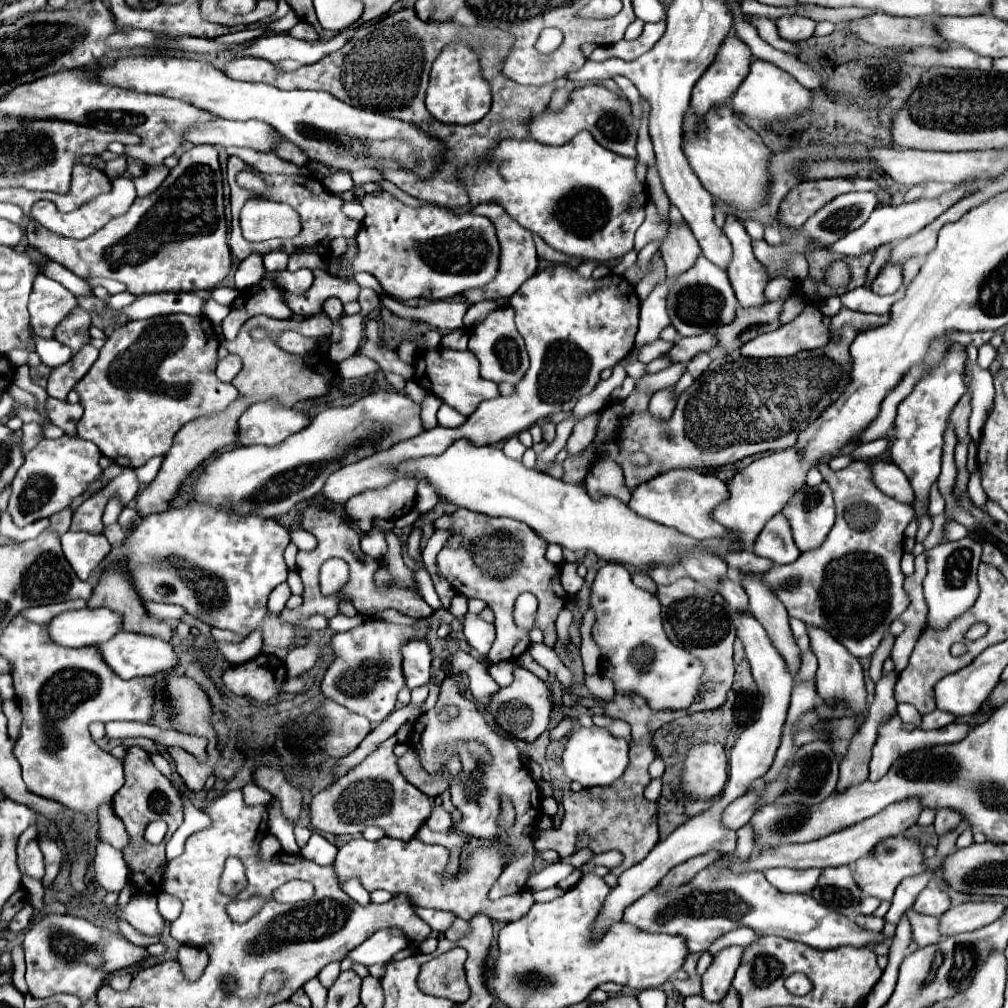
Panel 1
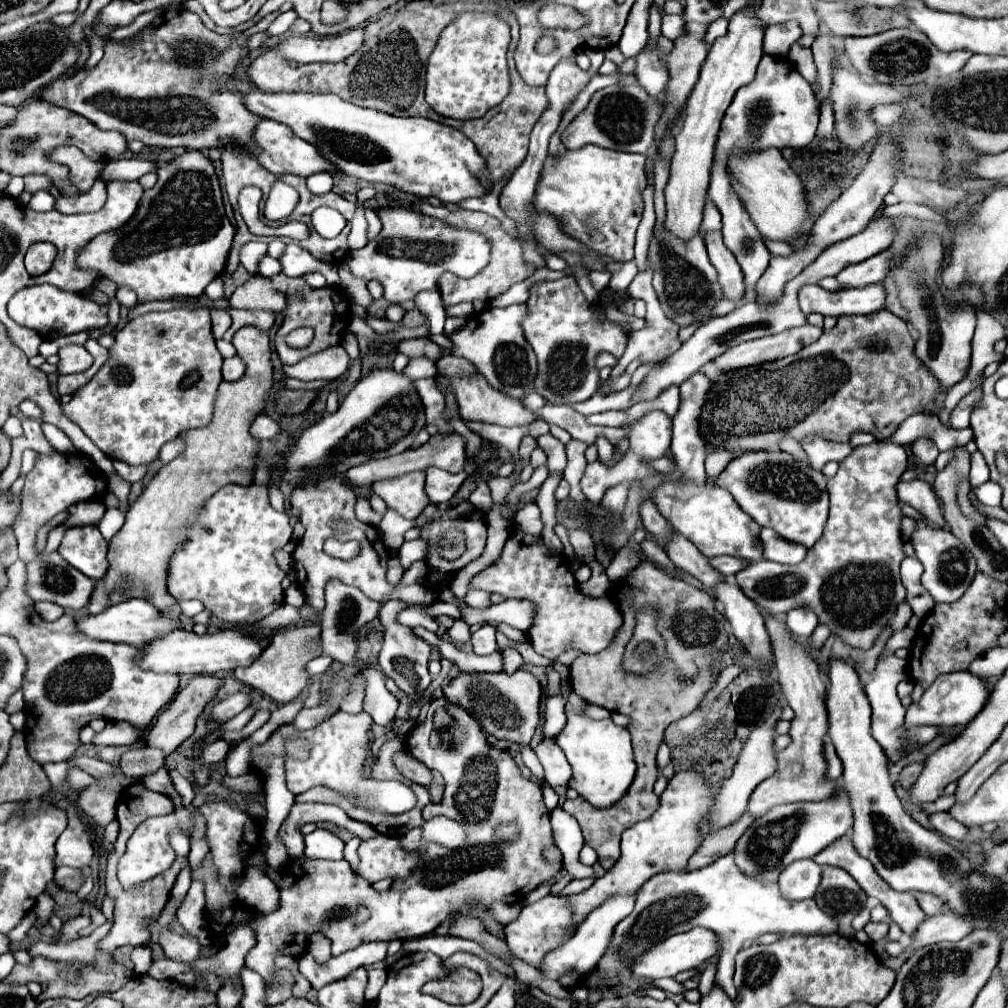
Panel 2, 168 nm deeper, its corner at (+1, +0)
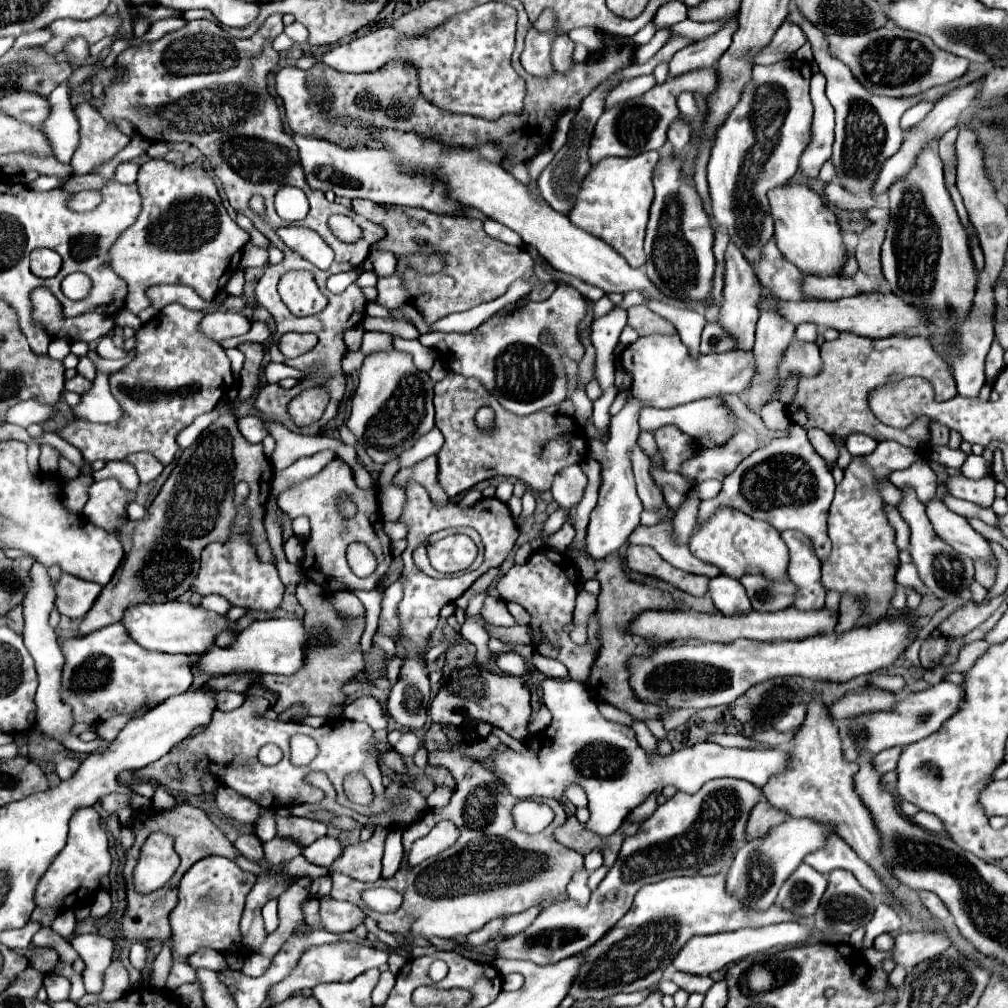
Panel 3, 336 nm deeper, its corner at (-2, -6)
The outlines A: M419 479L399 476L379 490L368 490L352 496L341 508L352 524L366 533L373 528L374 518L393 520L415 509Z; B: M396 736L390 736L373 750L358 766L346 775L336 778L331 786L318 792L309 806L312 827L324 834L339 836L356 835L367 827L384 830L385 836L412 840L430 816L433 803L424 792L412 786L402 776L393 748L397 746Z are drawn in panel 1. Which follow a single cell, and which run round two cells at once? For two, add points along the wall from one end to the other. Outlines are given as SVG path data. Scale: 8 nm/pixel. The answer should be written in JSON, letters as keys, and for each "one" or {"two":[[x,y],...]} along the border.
{"A":"one","B":"one"}

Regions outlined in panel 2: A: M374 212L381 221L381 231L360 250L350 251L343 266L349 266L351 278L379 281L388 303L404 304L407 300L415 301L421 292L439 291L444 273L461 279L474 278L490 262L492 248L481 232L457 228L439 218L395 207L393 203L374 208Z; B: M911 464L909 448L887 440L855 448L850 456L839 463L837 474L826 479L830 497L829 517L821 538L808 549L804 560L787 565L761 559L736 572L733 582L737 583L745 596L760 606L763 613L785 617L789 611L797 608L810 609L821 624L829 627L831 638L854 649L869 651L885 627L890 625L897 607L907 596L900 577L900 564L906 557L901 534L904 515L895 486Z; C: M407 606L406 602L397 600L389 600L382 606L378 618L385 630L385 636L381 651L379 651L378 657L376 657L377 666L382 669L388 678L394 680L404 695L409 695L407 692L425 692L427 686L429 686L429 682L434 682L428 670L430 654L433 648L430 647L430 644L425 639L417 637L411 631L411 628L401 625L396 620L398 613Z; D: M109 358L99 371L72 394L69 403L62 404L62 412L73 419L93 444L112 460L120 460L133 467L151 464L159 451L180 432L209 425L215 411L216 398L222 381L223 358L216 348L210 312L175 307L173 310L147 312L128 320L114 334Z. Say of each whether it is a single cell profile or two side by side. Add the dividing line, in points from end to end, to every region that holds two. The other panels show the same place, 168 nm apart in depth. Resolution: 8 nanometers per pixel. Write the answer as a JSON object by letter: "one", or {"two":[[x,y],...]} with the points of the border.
{"A":"one","B":"one","C":"one","D":"one"}

